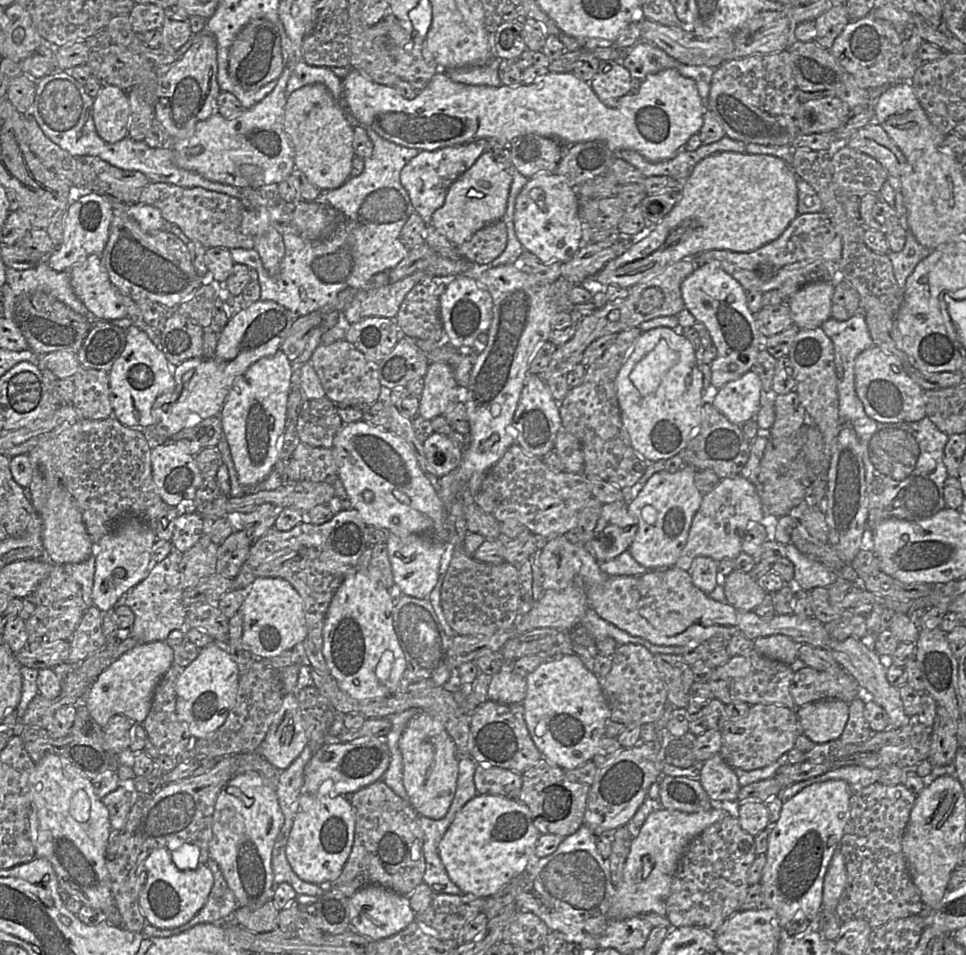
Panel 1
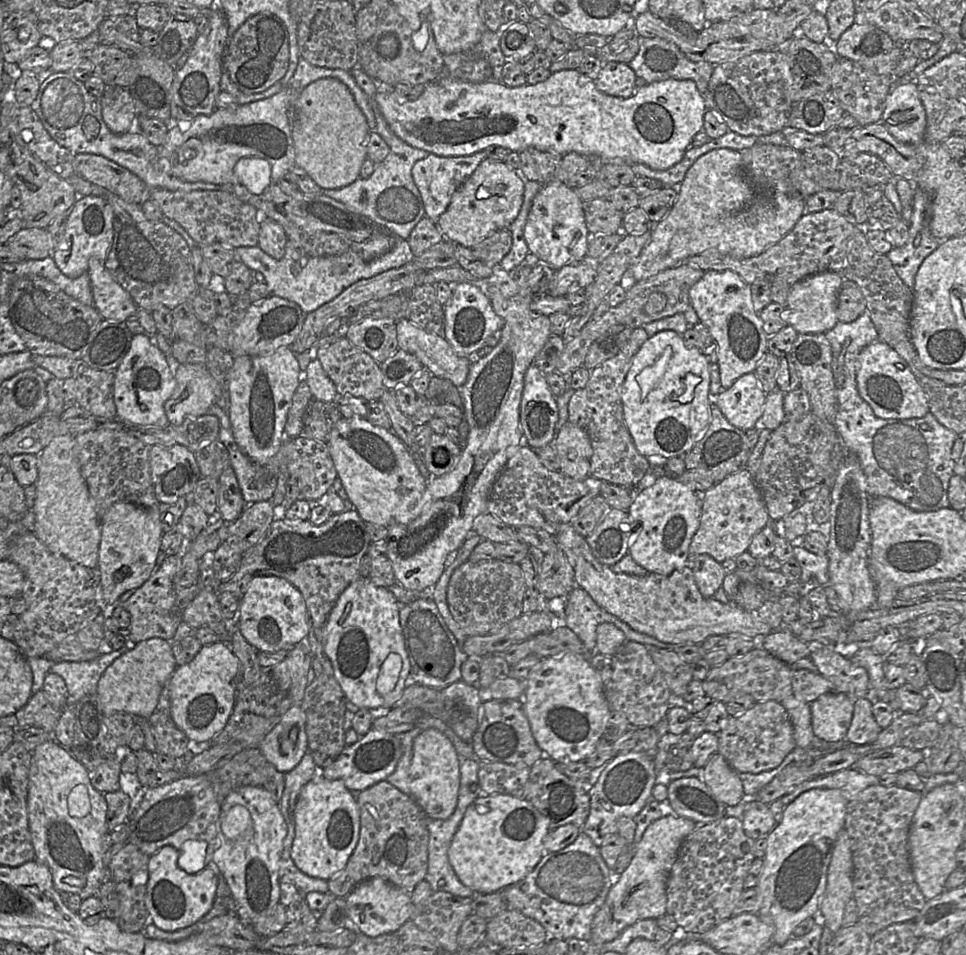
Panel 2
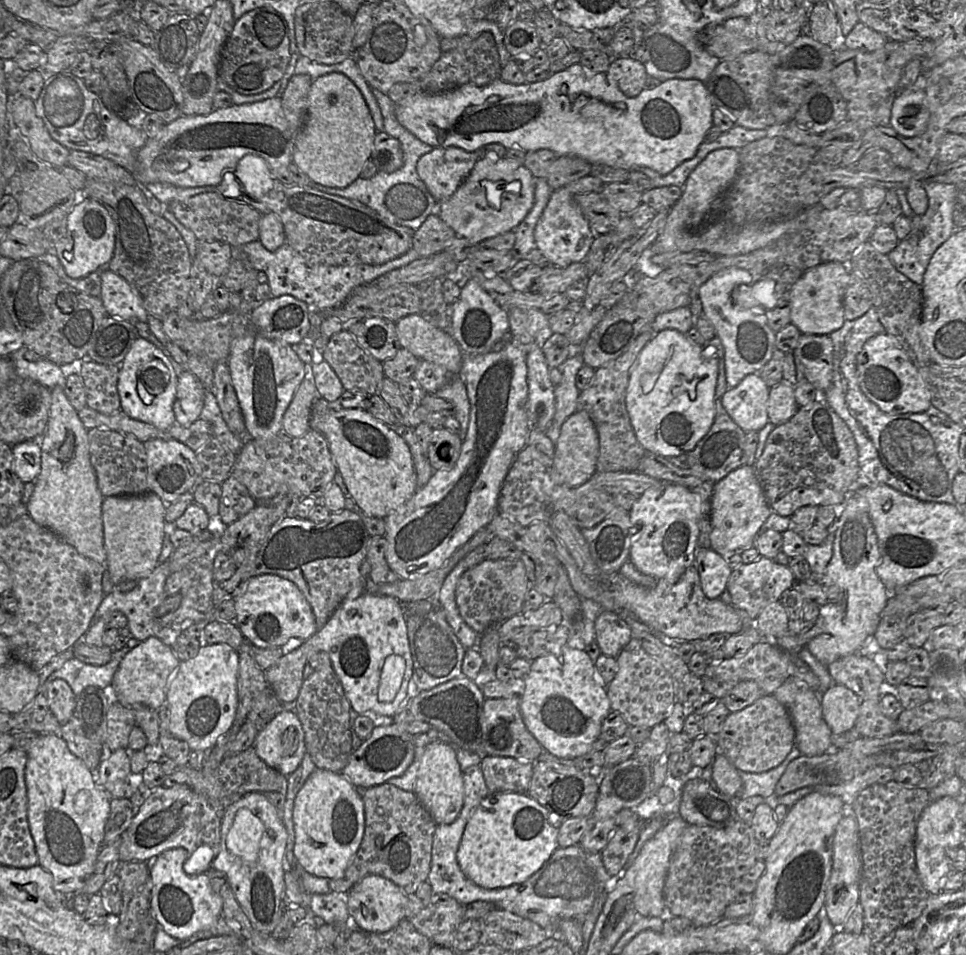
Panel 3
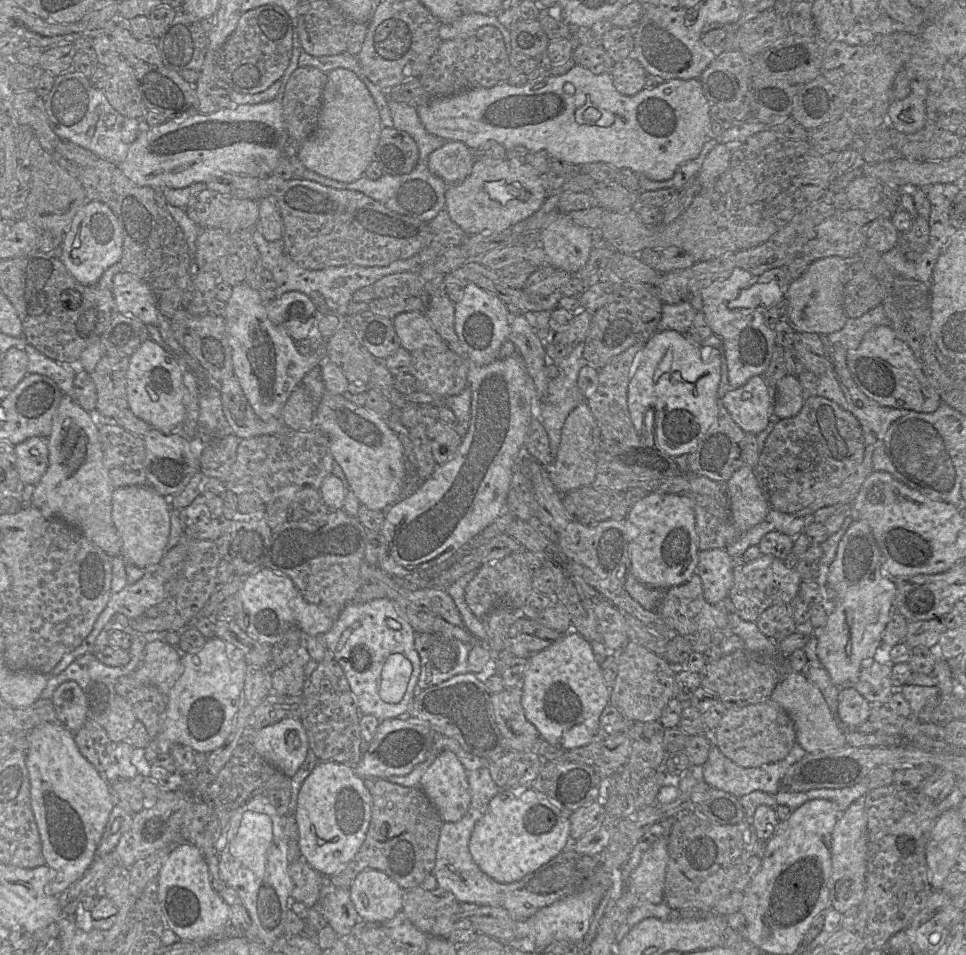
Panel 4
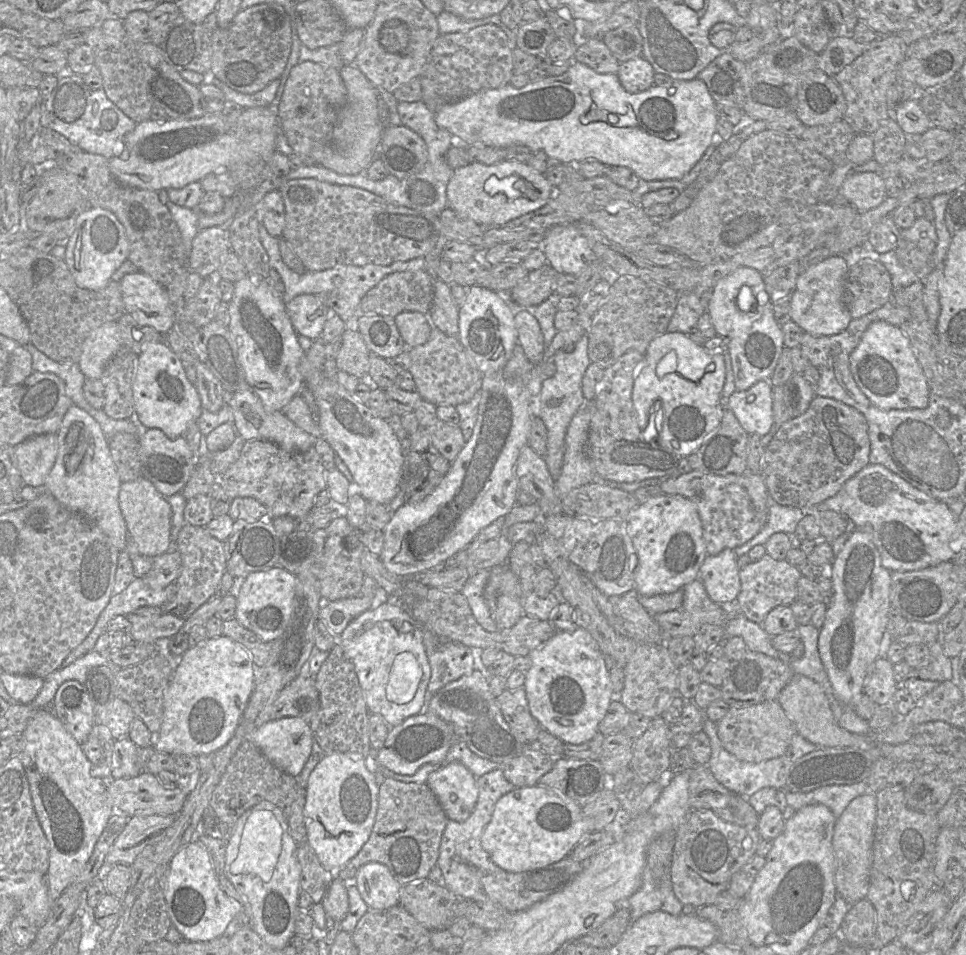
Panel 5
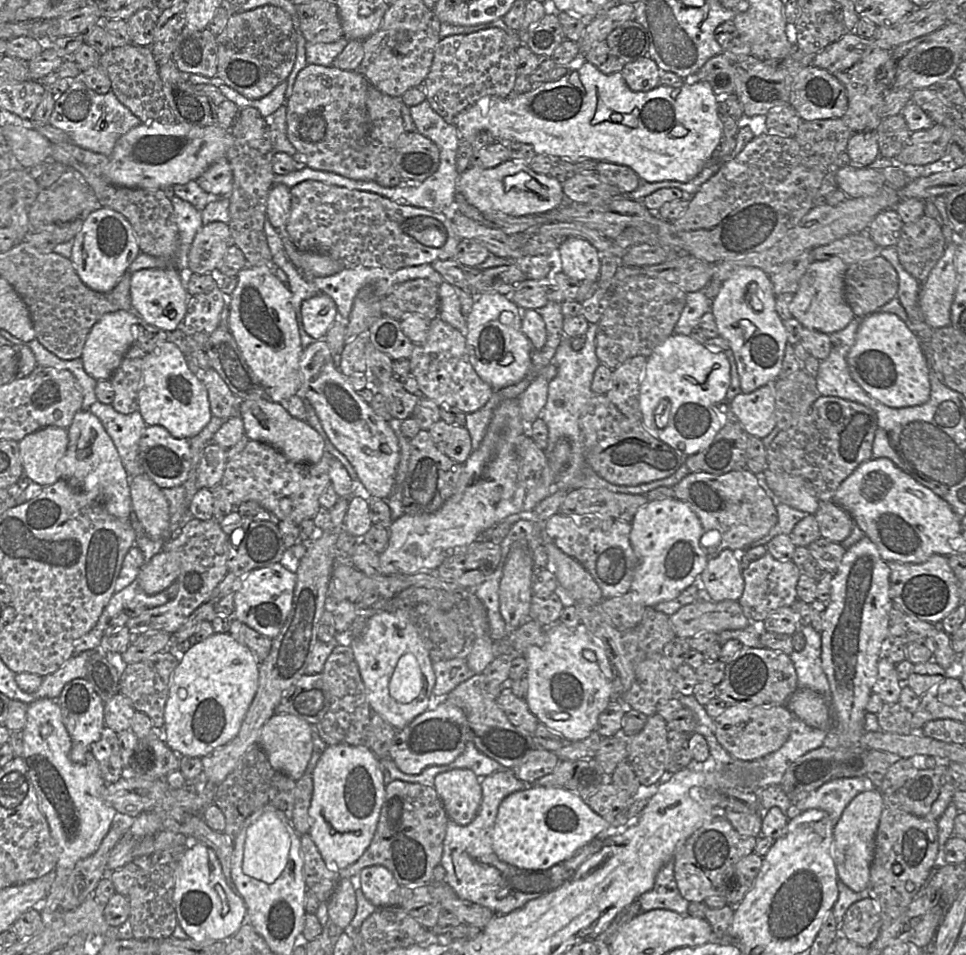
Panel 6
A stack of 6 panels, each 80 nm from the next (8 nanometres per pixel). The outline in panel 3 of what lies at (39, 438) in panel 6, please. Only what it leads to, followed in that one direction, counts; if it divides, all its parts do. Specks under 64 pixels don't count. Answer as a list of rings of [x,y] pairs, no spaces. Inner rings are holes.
[[[27,440],[12,447],[13,467],[25,483],[34,483],[41,471],[41,445],[39,440]]]

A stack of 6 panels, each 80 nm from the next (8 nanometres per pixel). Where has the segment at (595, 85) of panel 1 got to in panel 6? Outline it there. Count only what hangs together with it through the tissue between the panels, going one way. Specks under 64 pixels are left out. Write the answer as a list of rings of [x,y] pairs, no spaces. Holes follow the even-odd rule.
[[[643,57],[625,64],[621,74],[632,91],[647,92],[660,85],[659,71],[653,59]]]

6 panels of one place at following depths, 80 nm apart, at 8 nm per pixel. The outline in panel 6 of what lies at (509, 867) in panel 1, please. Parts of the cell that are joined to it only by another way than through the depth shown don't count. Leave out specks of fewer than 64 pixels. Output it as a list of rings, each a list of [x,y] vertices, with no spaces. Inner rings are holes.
[[[534,787],[513,792],[501,801],[492,847],[497,857],[507,864],[528,870],[546,870],[563,863],[610,825],[579,796],[561,788]]]

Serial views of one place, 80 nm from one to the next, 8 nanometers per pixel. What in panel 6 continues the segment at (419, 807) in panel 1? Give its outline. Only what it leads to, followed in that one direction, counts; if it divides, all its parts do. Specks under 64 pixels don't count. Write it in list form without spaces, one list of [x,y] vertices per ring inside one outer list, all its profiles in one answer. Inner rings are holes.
[[[465,768],[452,769],[436,775],[433,788],[450,820],[466,826],[478,813],[482,789],[479,777]]]

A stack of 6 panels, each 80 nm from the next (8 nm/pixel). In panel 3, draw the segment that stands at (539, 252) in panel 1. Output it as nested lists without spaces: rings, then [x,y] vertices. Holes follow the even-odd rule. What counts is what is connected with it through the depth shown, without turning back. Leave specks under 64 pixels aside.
[[[565,186],[553,190],[534,230],[536,248],[542,253],[545,262],[556,267],[583,262],[595,235],[574,194]]]

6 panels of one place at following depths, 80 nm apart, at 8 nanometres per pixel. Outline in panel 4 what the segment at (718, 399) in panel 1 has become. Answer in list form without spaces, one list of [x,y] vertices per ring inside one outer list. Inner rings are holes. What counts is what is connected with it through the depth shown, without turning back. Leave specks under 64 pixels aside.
[[[755,375],[743,386],[730,389],[721,400],[732,419],[746,433],[758,434],[771,421],[773,389],[762,375]]]

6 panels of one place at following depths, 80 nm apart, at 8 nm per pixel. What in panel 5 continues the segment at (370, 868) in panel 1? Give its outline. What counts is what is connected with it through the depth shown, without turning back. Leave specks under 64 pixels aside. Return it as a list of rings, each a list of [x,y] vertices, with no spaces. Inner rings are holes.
[[[386,778],[379,785],[378,806],[371,834],[361,850],[338,872],[335,877],[345,885],[354,885],[353,877],[364,865],[376,862],[385,865],[401,886],[427,879],[429,872],[436,866],[442,835],[448,818],[438,799],[425,783],[401,782]]]

